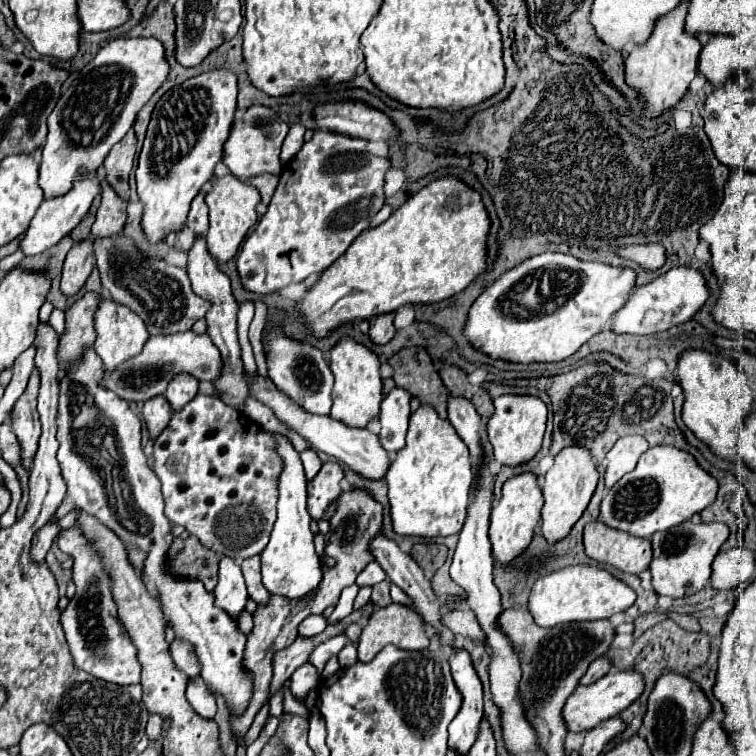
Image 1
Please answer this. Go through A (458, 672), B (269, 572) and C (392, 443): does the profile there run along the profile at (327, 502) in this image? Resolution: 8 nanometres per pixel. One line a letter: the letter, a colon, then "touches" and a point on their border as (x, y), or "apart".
A: apart
B: touches (306, 500)
C: apart

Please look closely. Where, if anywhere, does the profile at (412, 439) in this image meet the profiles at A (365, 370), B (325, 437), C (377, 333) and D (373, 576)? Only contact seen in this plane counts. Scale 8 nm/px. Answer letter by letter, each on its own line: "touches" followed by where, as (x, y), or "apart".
A: apart
B: touches (388, 467)
C: apart
D: apart

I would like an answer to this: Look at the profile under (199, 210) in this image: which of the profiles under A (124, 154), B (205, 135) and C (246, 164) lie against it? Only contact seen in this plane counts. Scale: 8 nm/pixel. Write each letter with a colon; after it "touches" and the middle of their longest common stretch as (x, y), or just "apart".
A: apart
B: touches (189, 209)
C: apart

